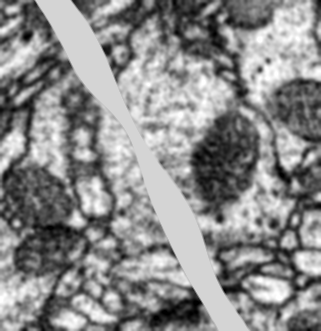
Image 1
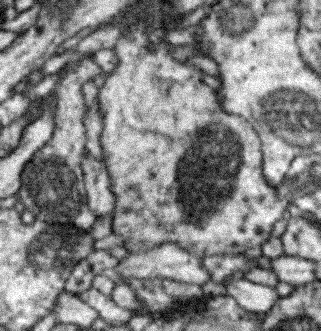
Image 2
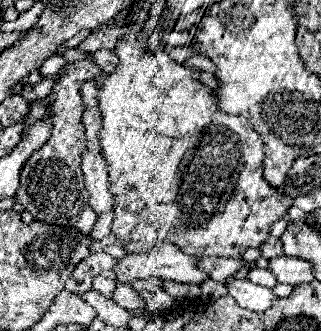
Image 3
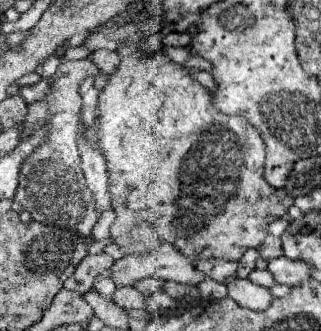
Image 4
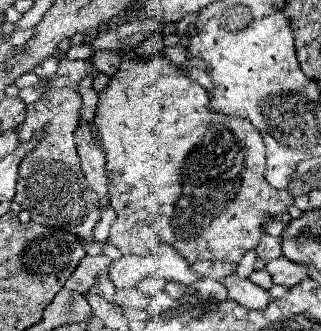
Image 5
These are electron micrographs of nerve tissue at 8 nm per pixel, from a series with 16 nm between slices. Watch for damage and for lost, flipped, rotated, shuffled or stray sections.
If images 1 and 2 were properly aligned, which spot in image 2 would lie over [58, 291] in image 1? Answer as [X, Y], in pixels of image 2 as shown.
[70, 285]

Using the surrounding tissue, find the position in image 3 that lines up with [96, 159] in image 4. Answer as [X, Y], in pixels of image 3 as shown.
[96, 159]

